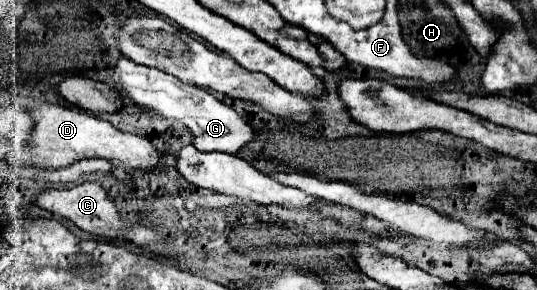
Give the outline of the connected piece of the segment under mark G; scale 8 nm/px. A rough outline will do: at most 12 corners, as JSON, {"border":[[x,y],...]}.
{"border":[[125,57],[111,81],[135,105],[185,123],[199,151],[253,139],[235,109],[201,87]]}

